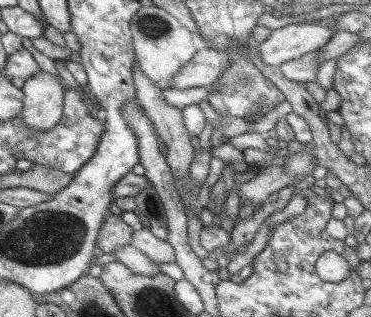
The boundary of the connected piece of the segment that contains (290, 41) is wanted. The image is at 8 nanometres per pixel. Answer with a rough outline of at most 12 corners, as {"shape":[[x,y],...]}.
{"shape":[[303,22],[271,30],[257,43],[267,65],[321,49],[335,26]]}

